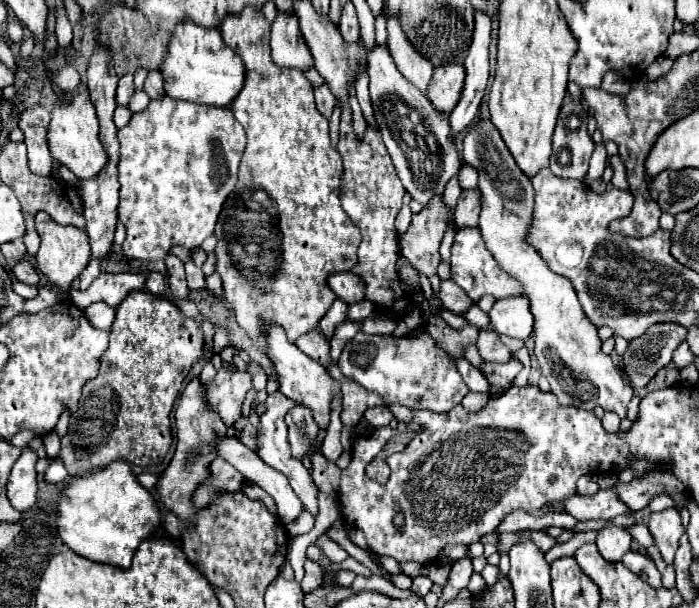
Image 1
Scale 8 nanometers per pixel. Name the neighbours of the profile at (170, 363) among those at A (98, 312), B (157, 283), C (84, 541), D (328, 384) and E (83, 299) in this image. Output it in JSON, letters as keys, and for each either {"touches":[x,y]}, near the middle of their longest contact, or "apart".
{"A":{"touches":[113,320]},"B":{"touches":[153,293]},"C":{"touches":[101,468]},"D":"apart","E":{"touches":[128,293]}}

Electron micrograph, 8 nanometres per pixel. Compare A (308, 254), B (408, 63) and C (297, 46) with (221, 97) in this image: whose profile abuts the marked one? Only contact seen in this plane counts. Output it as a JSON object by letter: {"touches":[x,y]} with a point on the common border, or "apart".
{"A":{"touches":[241,59]},"B":"apart","C":"apart"}

